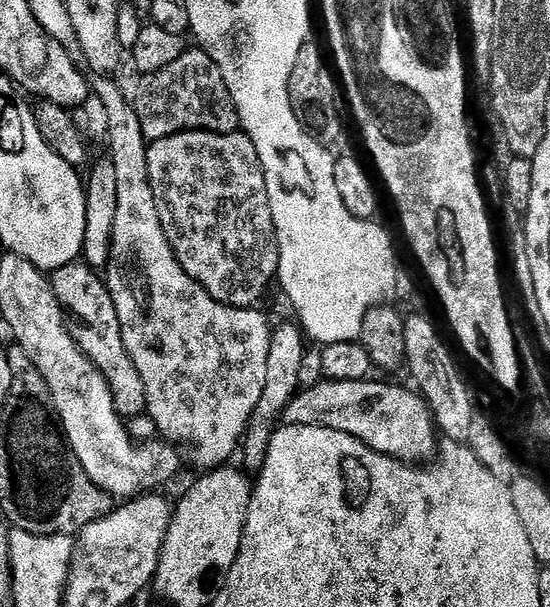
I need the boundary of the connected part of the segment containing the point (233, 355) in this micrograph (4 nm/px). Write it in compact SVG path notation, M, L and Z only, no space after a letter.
M97 78L91 84L91 92L101 103L101 108L105 111L105 116L109 119L109 148L111 159L115 166L115 186L117 187L117 205L115 206L115 220L113 233L111 234L111 246L109 254L109 262L103 269L103 279L105 285L109 288L111 294L111 302L115 302L115 314L119 314L119 330L123 334L123 346L127 346L127 354L131 358L131 362L135 362L135 370L139 370L139 378L143 378L143 386L145 387L145 406L147 413L154 420L158 433L166 441L172 442L174 445L180 446L195 463L201 467L201 470L212 470L228 465L229 460L233 456L233 451L240 449L243 444L245 429L249 426L249 419L253 416L255 406L259 406L259 398L261 397L261 383L265 377L265 367L267 366L267 354L271 346L271 324L265 321L265 316L261 312L257 312L256 307L251 308L232 308L223 302L219 302L215 298L211 298L211 294L207 294L207 290L203 286L199 286L193 279L179 266L179 262L175 258L175 254L171 250L171 246L165 237L163 226L159 222L159 212L155 206L155 198L153 191L149 185L149 175L147 174L147 154L145 149L147 141L141 123L137 117L137 113L133 110L130 97L121 93L119 85L113 81L113 78Z

